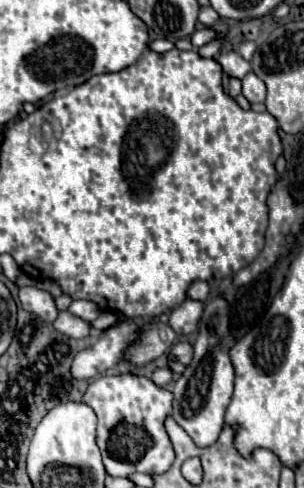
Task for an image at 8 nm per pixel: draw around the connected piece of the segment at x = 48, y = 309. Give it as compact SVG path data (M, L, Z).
M20 287L20 303L26 311L32 311L40 315L44 321L54 321L58 317L58 307L54 297L48 291L42 291L38 287Z

